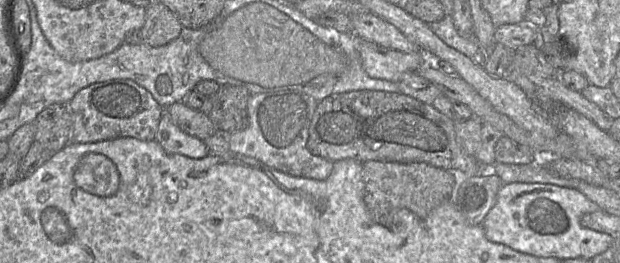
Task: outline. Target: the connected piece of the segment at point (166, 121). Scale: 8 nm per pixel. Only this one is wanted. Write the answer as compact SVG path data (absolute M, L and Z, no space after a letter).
M166 110L162 114L155 140L169 154L180 154L194 159L202 159L208 155L205 142L182 131L173 123Z

